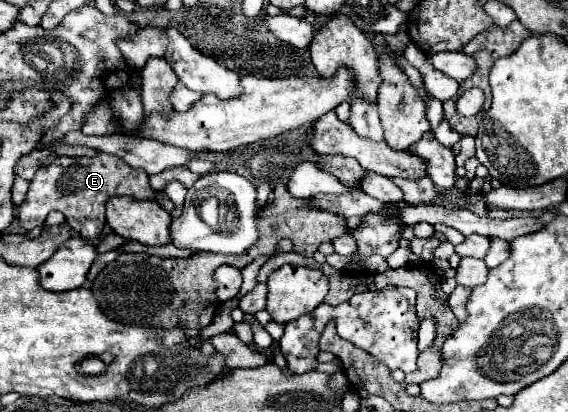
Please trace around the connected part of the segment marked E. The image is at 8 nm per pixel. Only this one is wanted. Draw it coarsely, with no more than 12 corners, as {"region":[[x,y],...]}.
{"region":[[116,155],[40,167],[16,219],[24,231],[62,211],[98,243],[110,197],[154,199],[146,171]]}

